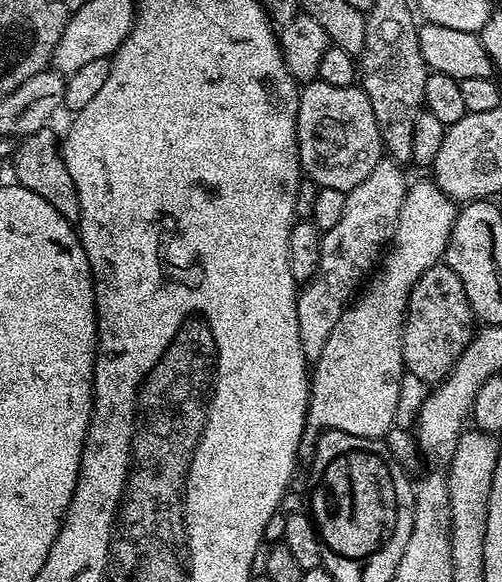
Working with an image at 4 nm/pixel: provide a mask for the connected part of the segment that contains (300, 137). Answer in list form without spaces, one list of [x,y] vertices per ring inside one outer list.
[[[308,81],[299,92],[297,149],[302,173],[320,188],[348,193],[363,182],[383,156],[375,112],[363,88]]]

